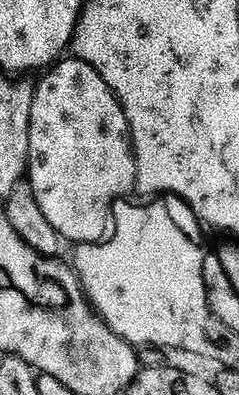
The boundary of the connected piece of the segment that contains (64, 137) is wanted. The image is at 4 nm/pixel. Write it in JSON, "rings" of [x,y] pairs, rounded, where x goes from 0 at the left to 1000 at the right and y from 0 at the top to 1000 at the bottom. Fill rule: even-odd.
{"rings":[[[268,144],[184,195],[151,220],[134,273],[117,281],[109,453],[134,466],[142,499],[159,504],[192,559],[209,559],[268,608],[310,620],[322,605],[406,605],[418,597],[456,504],[548,473],[552,420],[569,415],[569,397],[515,266],[372,159],[314,144]]]}

